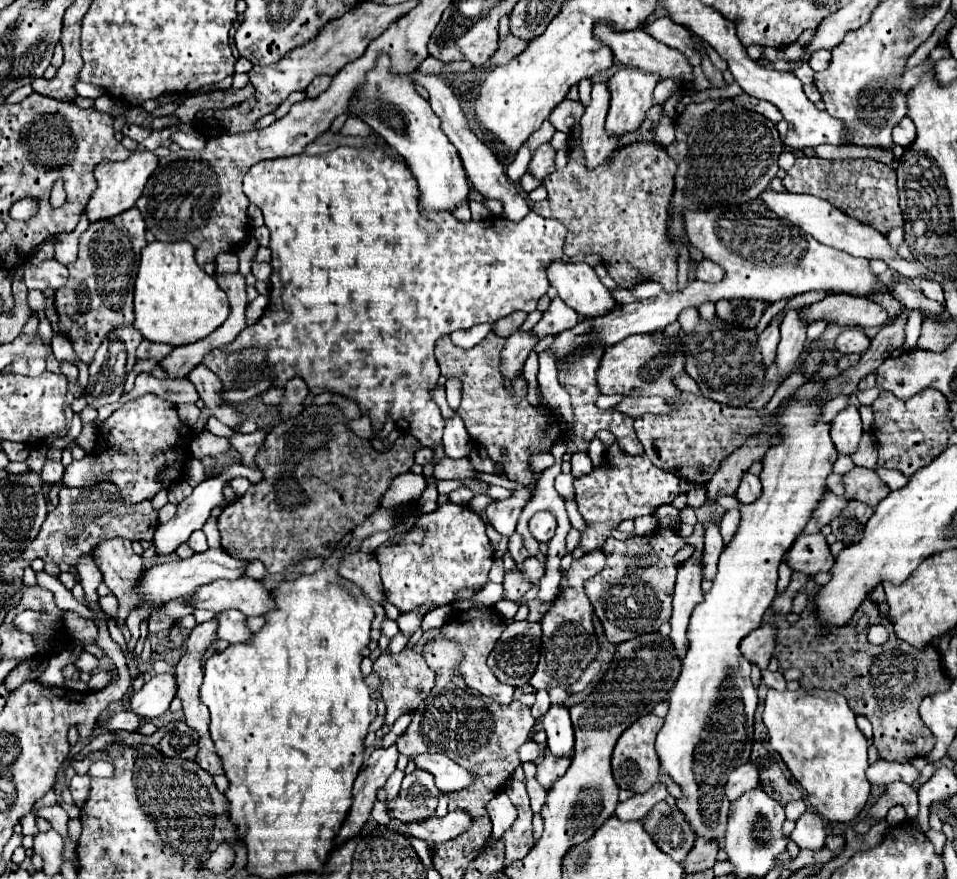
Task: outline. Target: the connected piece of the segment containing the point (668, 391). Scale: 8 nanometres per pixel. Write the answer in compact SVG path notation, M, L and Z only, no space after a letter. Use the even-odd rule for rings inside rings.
M633 335L621 343L607 347L597 371L597 383L601 393L613 395L661 395L677 397L681 389L673 383L673 377L685 373L685 353L677 339L651 335Z

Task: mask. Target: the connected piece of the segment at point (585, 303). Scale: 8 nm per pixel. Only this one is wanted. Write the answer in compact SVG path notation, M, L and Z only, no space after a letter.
M553 261L547 267L549 283L559 291L559 297L583 317L601 317L617 303L611 291L595 275L587 263Z

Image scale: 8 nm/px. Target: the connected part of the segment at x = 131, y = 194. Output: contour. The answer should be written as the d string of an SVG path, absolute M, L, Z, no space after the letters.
M151 151L145 153L131 153L129 159L125 161L101 161L95 167L95 179L97 179L97 189L93 191L85 211L89 215L89 221L99 221L99 219L109 219L115 217L117 213L123 213L127 209L131 209L135 205L135 201L139 199L149 175L155 171L159 163L159 157Z

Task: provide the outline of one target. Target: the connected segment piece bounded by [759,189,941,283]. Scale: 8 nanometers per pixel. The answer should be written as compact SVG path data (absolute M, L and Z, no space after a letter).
M765 189L761 191L759 199L763 201L763 205L767 205L775 215L779 215L781 219L787 219L791 221L793 225L797 225L799 229L807 231L809 235L813 235L819 243L823 245L829 245L829 247L835 247L835 249L841 249L853 257L865 257L865 259L883 259L885 263L889 263L889 269L891 271L897 271L901 275L907 275L907 277L919 277L919 275L929 275L933 279L937 279L941 283L941 277L935 275L933 271L925 269L923 265L913 265L913 263L907 263L903 261L897 253L891 251L891 247L887 245L887 239L885 235L877 233L873 227L867 227L863 223L859 223L857 219L851 219L847 217L845 213L841 213L839 209L835 209L833 205L829 205L827 201L819 199L819 197L813 197L813 195L797 195L797 193L789 193L789 191L783 191L783 193L777 193L773 189Z

